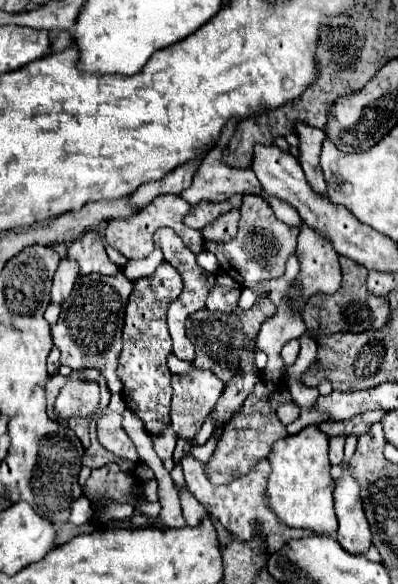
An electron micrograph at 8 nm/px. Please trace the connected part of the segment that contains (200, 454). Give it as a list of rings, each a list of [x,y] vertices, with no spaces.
[[[211,437],[204,445],[195,446],[191,450],[191,455],[198,460],[207,462],[213,455],[214,450],[217,447],[218,439]]]

